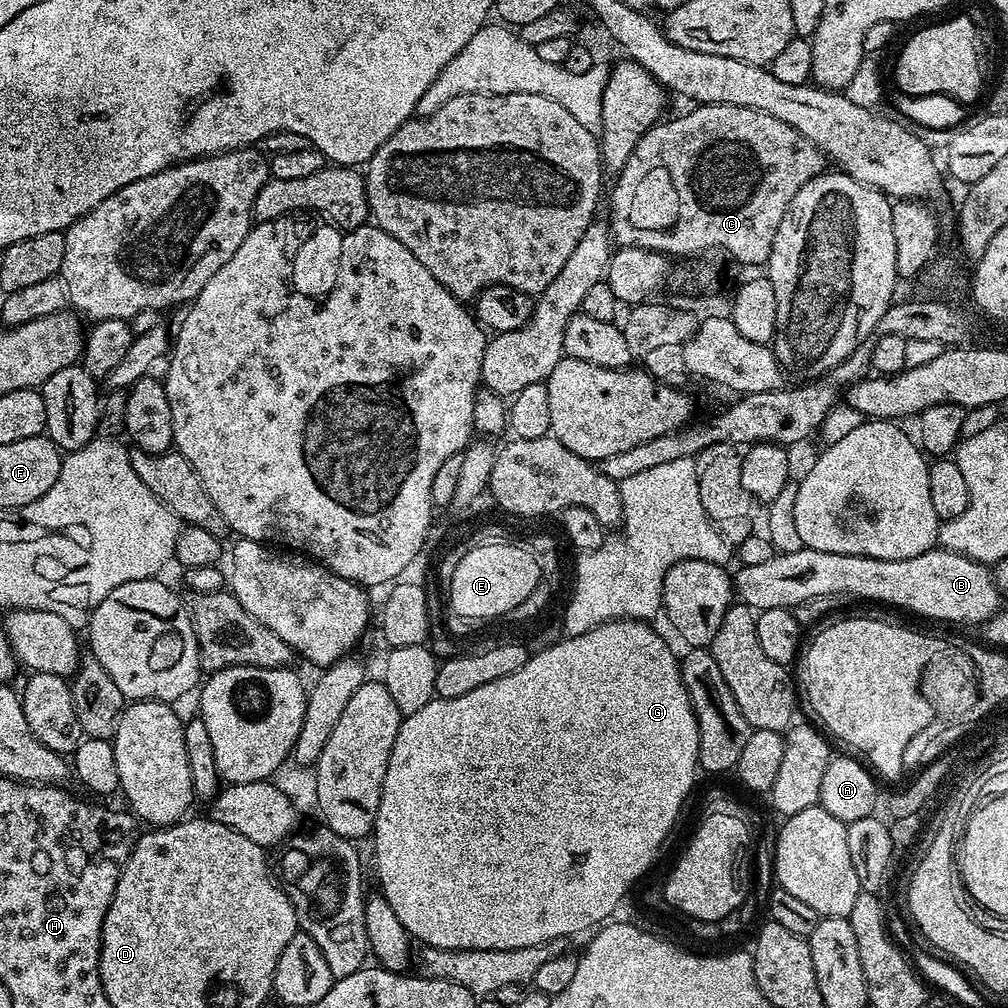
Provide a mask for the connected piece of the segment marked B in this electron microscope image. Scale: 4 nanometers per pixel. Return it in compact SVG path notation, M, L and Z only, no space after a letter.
M800 547L793 552L774 554L770 562L755 566L740 564L734 572L734 596L757 613L775 608L796 608L819 595L877 600L893 604L932 620L953 620L956 624L983 625L1001 611L1002 593L996 586L989 565L948 552L942 547L930 549L918 558L879 560L854 554L830 554L826 550Z

